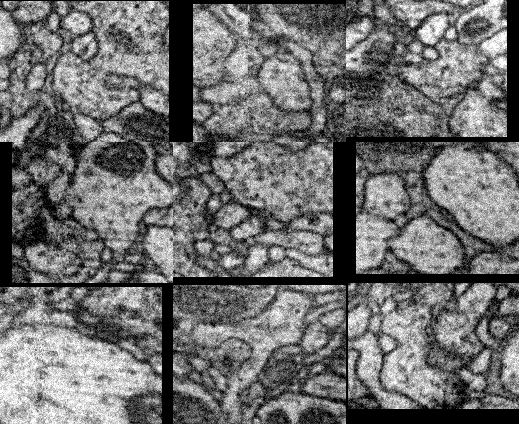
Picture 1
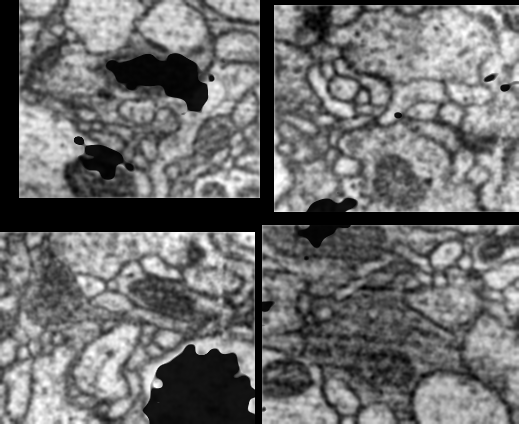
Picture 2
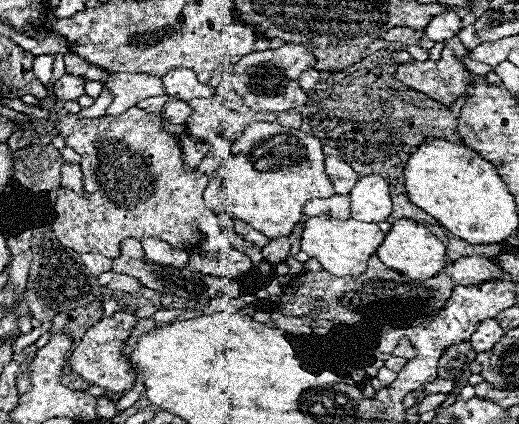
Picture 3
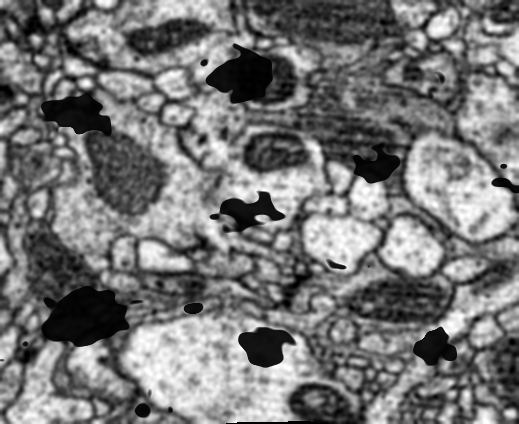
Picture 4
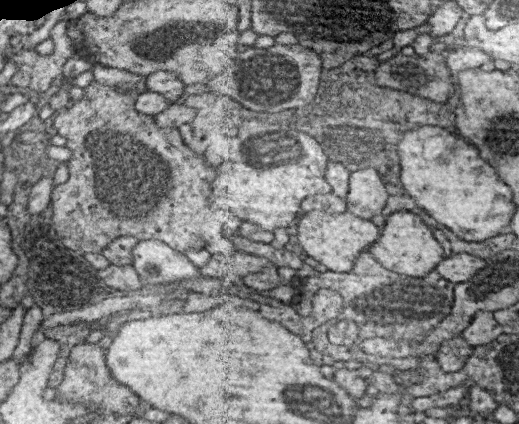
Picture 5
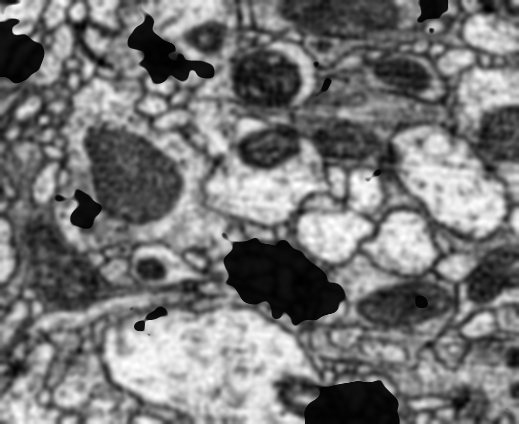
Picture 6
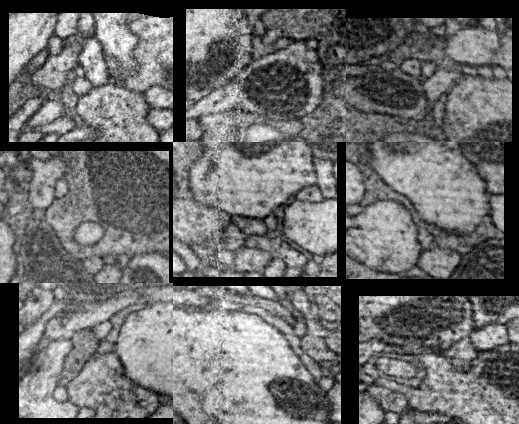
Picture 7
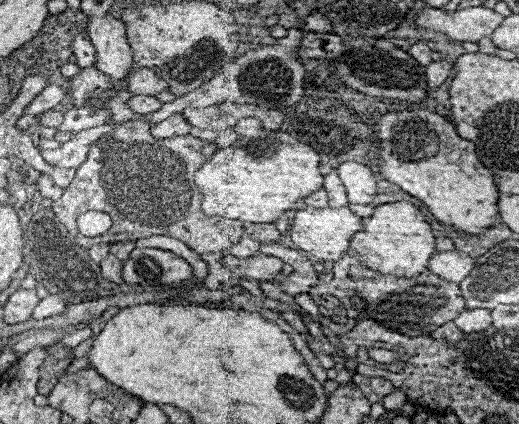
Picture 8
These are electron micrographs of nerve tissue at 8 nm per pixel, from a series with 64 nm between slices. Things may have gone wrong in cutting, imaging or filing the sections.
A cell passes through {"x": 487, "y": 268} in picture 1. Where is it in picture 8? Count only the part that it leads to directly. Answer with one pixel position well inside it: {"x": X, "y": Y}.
{"x": 453, "y": 266}

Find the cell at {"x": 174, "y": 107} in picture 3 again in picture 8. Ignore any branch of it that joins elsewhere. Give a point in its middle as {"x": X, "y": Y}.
{"x": 176, "y": 126}

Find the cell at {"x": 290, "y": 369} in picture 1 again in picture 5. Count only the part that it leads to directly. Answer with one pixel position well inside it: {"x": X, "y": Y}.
{"x": 453, "y": 357}

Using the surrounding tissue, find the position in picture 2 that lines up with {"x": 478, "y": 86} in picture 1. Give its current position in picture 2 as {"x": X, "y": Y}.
{"x": 492, "y": 316}

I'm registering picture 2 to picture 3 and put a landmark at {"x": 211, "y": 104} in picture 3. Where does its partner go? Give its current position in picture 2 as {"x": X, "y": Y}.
{"x": 484, "y": 109}

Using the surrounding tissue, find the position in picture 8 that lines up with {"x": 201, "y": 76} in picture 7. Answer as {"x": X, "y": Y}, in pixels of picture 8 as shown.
{"x": 189, "y": 68}

